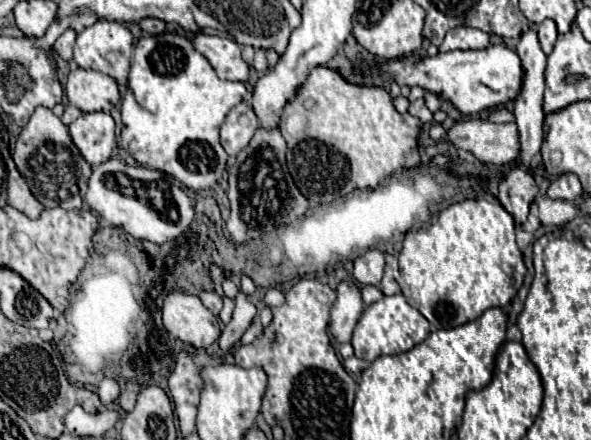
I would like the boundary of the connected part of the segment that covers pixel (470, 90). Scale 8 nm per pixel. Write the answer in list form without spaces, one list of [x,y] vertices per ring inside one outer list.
[[[502,43],[480,51],[458,49],[424,59],[410,55],[406,59],[386,61],[384,65],[380,65],[380,71],[390,75],[398,85],[408,85],[408,87],[420,85],[436,93],[438,97],[448,99],[464,115],[474,115],[484,109],[514,101],[522,89],[522,77],[524,77],[524,69],[518,53]]]

